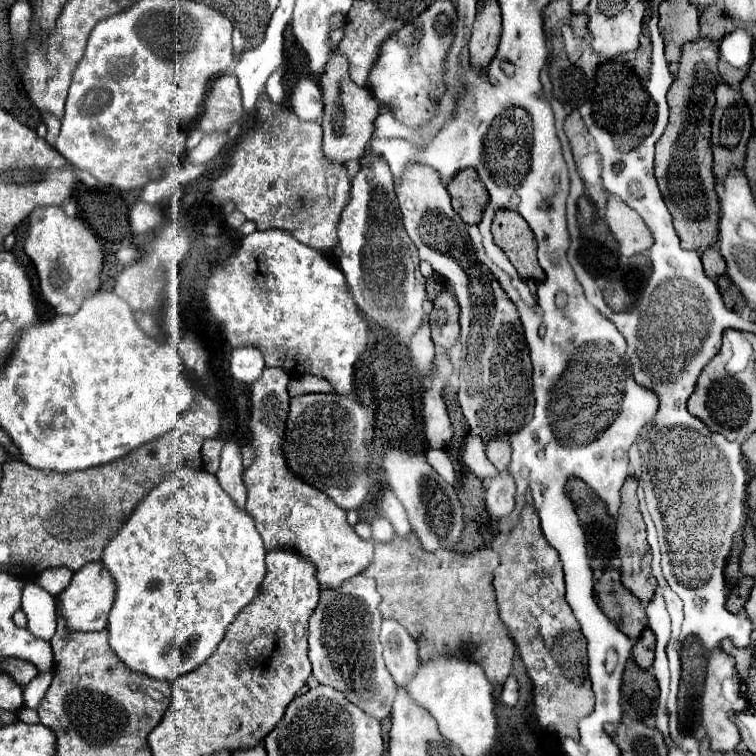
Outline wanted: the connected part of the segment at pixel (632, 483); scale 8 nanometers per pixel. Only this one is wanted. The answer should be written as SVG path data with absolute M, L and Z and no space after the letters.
M627 477L623 489L621 489L621 509L619 509L619 517L617 517L617 547L619 547L619 557L621 557L621 577L623 577L623 585L641 601L641 603L649 603L655 589L657 589L657 581L651 573L651 549L649 543L645 539L645 523L639 511L639 501L637 501L637 479L635 477Z

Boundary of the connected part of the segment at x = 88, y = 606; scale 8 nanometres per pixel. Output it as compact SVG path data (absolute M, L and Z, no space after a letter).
M101 561L87 563L83 569L75 571L69 587L55 597L57 615L63 615L65 627L69 631L103 631L107 625L107 613L111 611L111 601L115 599L115 583Z

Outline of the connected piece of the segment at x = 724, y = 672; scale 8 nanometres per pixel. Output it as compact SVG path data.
M715 647L709 655L707 663L707 679L705 679L705 691L701 697L701 715L703 715L703 727L707 729L707 735L711 739L711 749L713 751L735 751L737 745L741 743L741 735L737 725L733 723L733 715L747 711L749 703L741 695L741 679L737 677L735 661L731 655L727 655L721 647Z

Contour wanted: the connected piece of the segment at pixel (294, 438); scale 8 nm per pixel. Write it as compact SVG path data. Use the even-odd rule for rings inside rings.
M307 393L289 399L289 415L281 451L287 467L309 485L327 493L341 509L359 509L369 493L365 465L365 417L367 411L337 393Z

